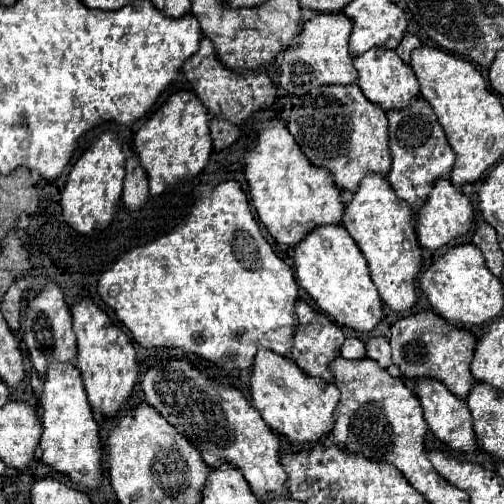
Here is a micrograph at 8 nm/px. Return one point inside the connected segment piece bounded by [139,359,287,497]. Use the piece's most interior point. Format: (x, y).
(217, 419)

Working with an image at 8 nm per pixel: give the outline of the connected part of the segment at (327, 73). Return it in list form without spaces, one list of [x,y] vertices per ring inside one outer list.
[[[313,13],[309,21],[303,23],[297,43],[283,49],[277,57],[279,63],[279,85],[293,95],[305,95],[317,85],[349,85],[357,81],[357,71],[351,63],[349,53],[349,33],[353,25],[343,13]]]

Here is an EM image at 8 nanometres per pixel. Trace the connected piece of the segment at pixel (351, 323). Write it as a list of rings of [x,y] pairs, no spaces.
[[[319,225],[309,231],[293,247],[295,275],[299,285],[313,301],[329,313],[337,325],[347,325],[357,331],[371,331],[381,319],[381,297],[369,277],[369,267],[363,253],[353,243],[343,225]]]

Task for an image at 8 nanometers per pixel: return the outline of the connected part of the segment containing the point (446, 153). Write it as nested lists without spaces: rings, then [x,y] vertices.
[[[421,95],[415,97],[413,103],[409,103],[403,109],[387,111],[387,117],[389,117],[389,151],[391,151],[391,169],[387,173],[387,181],[391,183],[395,193],[403,201],[407,201],[413,211],[417,211],[425,203],[431,191],[431,183],[441,177],[449,177],[455,153],[447,143],[445,131],[437,121],[437,115]]]

